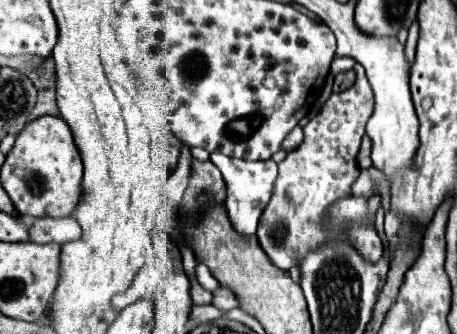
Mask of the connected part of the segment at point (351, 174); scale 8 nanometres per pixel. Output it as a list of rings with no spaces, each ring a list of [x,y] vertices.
[[[356,64],[354,70],[356,84],[326,100],[322,110],[304,126],[304,142],[278,164],[274,196],[266,212],[262,212],[256,236],[262,250],[282,270],[298,266],[310,248],[318,248],[318,244],[326,242],[328,230],[322,226],[326,208],[334,200],[350,196],[350,186],[360,174],[356,154],[366,122],[374,112],[374,92],[366,80],[364,68]]]

